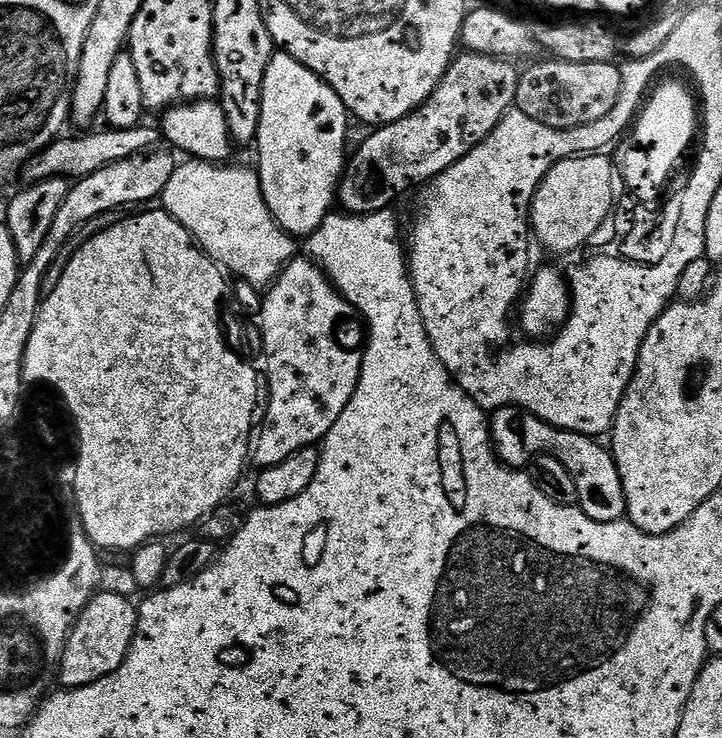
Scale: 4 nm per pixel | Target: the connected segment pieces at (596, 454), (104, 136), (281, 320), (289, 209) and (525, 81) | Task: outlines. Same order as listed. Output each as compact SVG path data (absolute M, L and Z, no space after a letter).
M512 404L497 408L491 413L490 427L492 443L497 456L509 468L524 470L537 456L553 456L566 466L576 478L578 486L578 507L592 520L614 522L625 519L628 507L622 490L622 478L618 474L616 460L607 447L600 445L599 439L567 432L565 428L555 428L550 422L538 418L530 410L516 408Z
M137 126L134 128L108 128L104 132L96 132L97 130L89 131L81 140L64 140L65 138L57 138L52 141L49 148L44 149L38 156L32 157L23 169L22 176L25 176L25 181L35 182L38 180L51 180L53 178L79 178L89 176L98 170L102 170L106 166L110 166L114 162L122 162L126 158L136 156L140 152L147 152L157 147L156 143L161 143L162 133L159 127L144 128L145 126Z
M311 258L291 260L284 267L284 271L280 273L275 284L271 285L263 293L263 296L264 305L260 308L260 316L258 315L258 327L260 333L264 335L264 353L268 356L268 413L264 416L264 424L260 428L260 435L255 437L254 440L254 460L257 460L257 465L260 468L269 468L278 462L286 462L286 458L290 458L290 454L294 454L298 450L319 445L334 426L334 422L338 422L338 418L342 418L342 410L346 410L350 398L354 398L356 387L360 381L360 371L362 370L364 349L366 347L366 325L360 313L356 311L356 307L332 285L323 268Z
M278 50L273 53L267 64L266 77L263 78L259 130L255 139L258 146L256 171L267 208L277 224L293 237L307 238L315 233L331 213L332 204L334 206L337 201L340 180L348 161L348 120L348 108L326 81L302 66L288 52Z
M544 58L541 64L532 64L520 72L518 94L514 107L522 114L530 114L534 122L555 128L573 128L606 118L622 94L620 64L606 62L566 62Z

